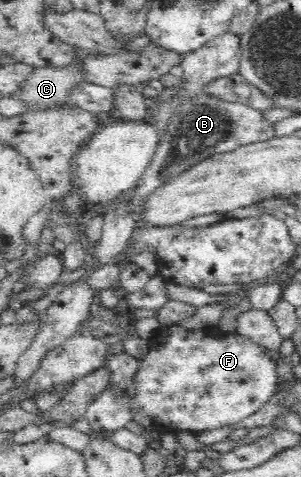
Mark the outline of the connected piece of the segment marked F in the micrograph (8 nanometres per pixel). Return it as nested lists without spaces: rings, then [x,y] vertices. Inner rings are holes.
[[[183,325],[162,326],[149,340],[148,353],[139,367],[139,403],[151,414],[158,427],[167,430],[201,432],[235,425],[258,409],[263,409],[275,395],[278,385],[276,361],[271,350],[243,333],[228,333],[222,337],[205,336],[201,330]]]

